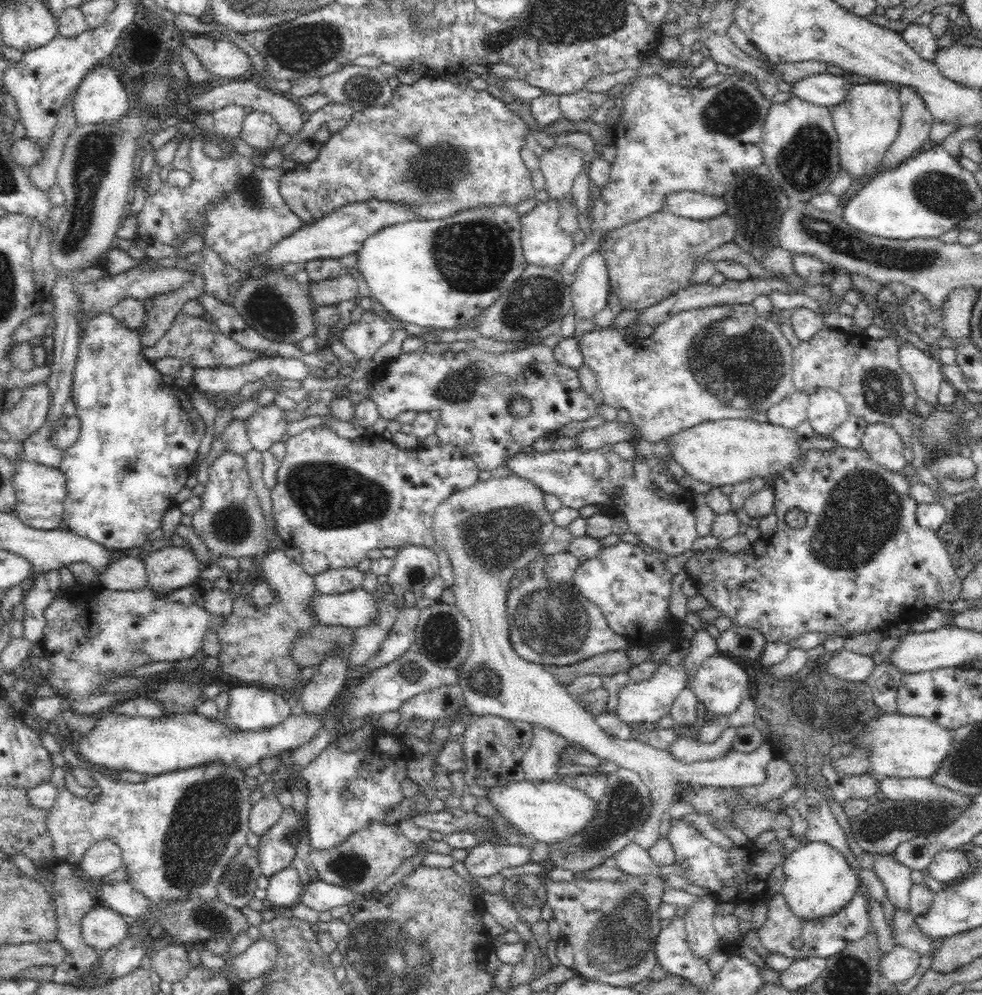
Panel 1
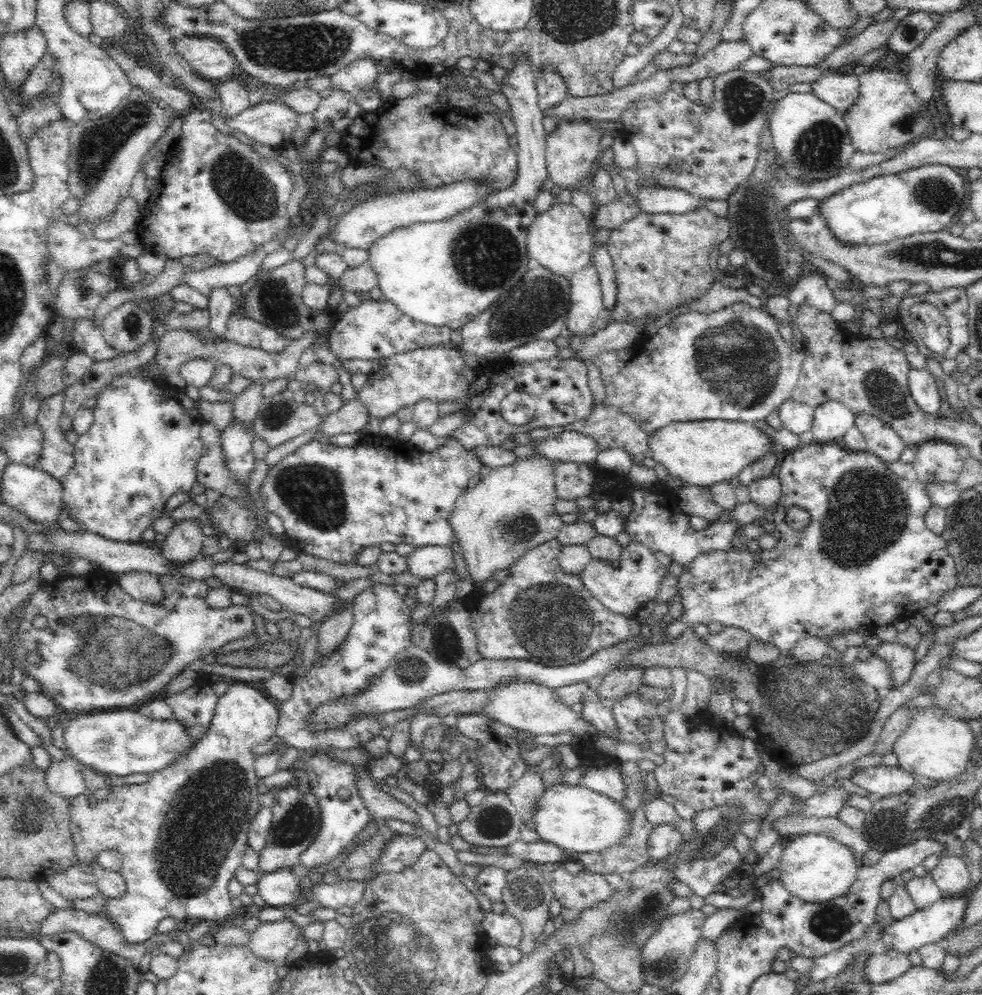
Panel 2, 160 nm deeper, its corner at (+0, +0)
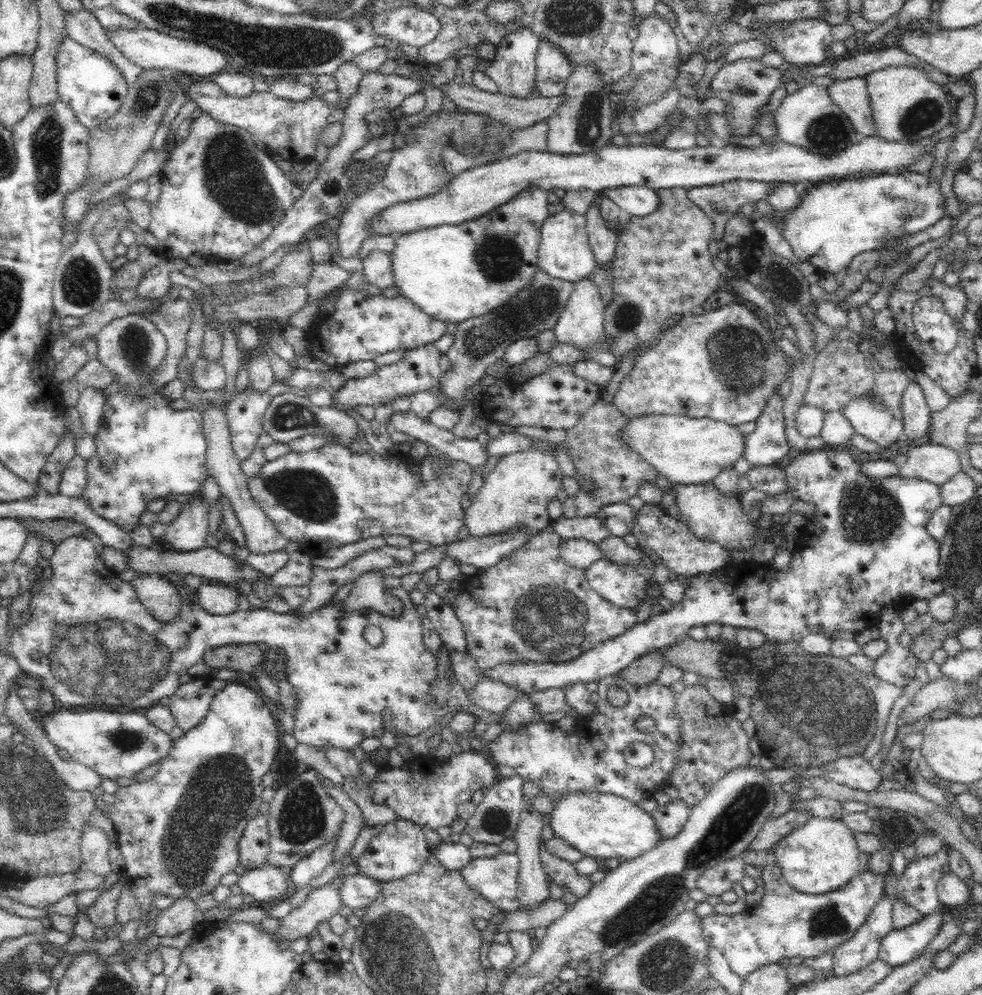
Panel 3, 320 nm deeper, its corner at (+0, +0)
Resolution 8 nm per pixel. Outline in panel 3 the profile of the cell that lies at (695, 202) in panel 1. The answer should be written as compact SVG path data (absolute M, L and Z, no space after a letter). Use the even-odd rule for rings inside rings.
M623 186L618 188L606 188L598 191L597 195L606 195L621 208L625 217L644 217L656 210L659 204L655 190L641 186Z

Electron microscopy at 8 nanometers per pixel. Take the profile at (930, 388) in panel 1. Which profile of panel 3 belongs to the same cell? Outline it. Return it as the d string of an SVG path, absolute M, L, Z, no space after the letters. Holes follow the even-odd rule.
M910 382L902 395L900 413L903 422L902 435L906 436L909 445L916 446L927 434L930 426L930 409L926 405L920 385L915 382Z

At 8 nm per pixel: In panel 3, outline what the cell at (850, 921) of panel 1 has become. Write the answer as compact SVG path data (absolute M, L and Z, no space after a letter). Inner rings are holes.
M766 864L761 879L765 891L758 906L736 915L713 911L702 918L703 939L725 956L730 969L740 979L764 964L774 964L792 956L820 956L846 942L864 924L885 890L884 875L865 869L839 889L816 894L794 890L776 864Z

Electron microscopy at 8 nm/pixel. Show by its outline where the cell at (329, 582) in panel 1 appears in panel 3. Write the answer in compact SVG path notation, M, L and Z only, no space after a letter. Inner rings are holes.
M290 541L285 548L288 551L288 562L271 577L275 590L287 586L308 585L312 578L312 558L300 551L300 547Z

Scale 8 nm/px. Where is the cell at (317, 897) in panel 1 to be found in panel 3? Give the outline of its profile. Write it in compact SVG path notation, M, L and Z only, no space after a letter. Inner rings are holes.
M358 873L343 878L339 895L344 908L348 911L355 908L365 909L381 895L382 887L382 880L376 880L365 874Z

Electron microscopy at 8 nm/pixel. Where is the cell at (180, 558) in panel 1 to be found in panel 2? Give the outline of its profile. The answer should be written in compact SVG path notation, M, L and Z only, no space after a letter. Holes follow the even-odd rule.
M202 517L178 521L166 534L162 542L162 554L169 562L190 562L201 553L204 546Z

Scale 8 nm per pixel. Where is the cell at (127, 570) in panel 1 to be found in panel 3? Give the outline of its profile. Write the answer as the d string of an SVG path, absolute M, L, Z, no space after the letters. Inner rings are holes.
M142 575L131 581L145 609L159 623L171 623L179 617L183 599L165 576Z

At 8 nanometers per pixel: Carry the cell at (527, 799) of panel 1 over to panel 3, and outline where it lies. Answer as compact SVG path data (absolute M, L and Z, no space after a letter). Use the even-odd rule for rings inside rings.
M572 793L562 797L550 813L550 828L555 837L562 838L583 856L627 861L656 848L661 842L654 817L636 803L610 793Z

